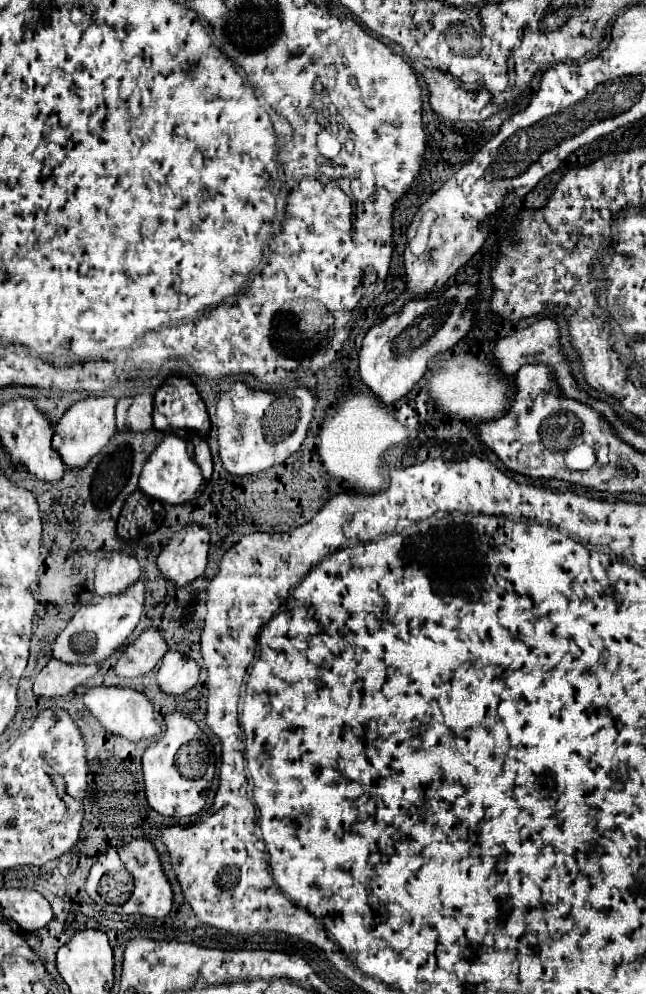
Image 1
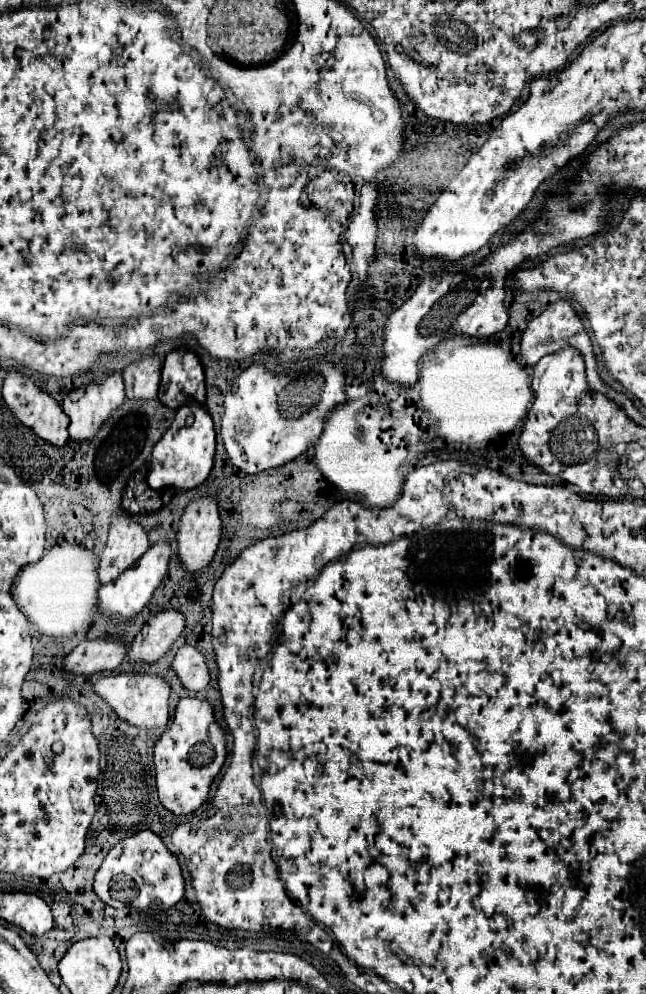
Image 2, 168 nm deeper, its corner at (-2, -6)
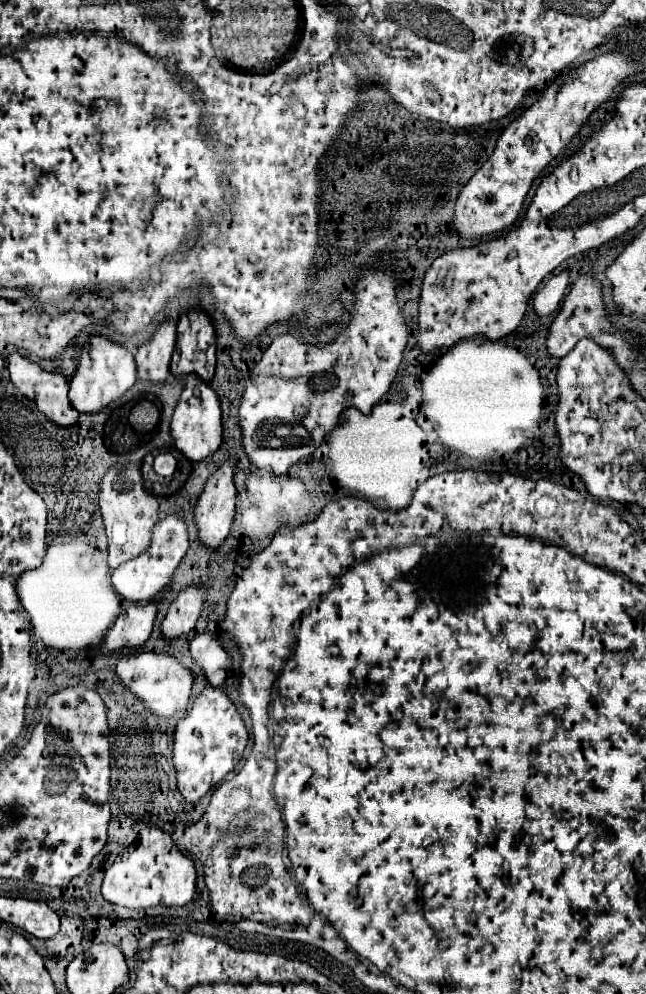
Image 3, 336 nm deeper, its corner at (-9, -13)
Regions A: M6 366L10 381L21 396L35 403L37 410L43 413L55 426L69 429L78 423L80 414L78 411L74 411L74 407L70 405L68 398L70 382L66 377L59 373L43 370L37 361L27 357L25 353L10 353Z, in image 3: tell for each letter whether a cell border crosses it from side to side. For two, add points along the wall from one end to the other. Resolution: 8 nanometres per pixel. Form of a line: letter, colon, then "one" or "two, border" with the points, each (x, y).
A: one

